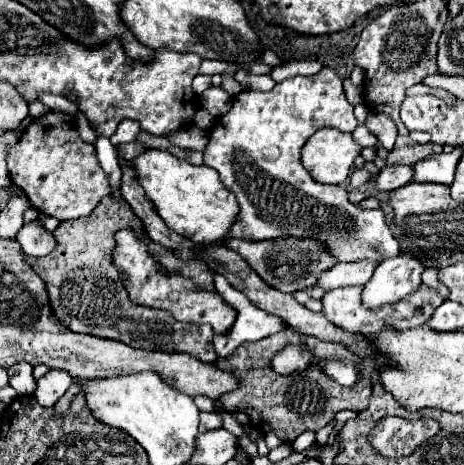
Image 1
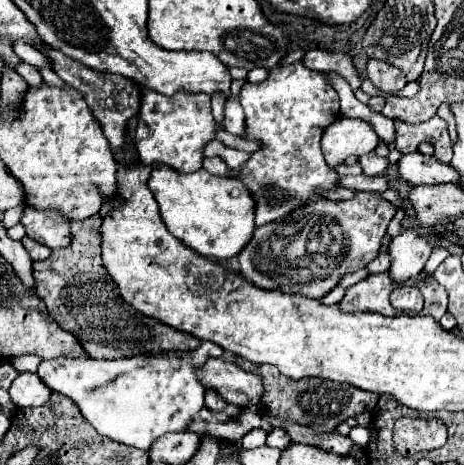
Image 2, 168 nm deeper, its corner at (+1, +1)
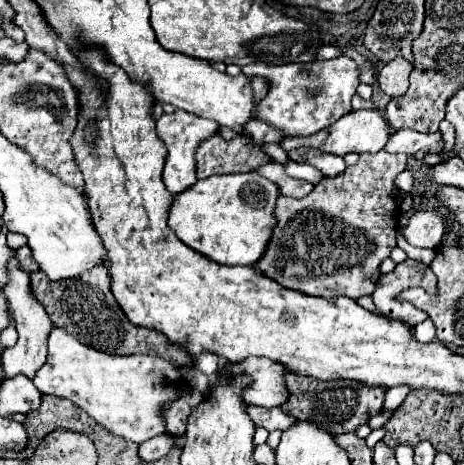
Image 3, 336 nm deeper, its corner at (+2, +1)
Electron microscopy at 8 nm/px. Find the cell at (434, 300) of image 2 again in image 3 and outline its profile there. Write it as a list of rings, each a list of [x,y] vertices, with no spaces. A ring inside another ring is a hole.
[[[414,259],[402,261],[400,265],[396,265],[392,273],[380,277],[372,293],[372,299],[376,307],[382,311],[382,315],[390,319],[400,319],[414,327],[424,319],[428,319],[428,315],[426,311],[416,309],[412,303],[398,299],[398,295],[410,287],[422,287],[432,295],[436,293],[436,275],[430,269],[430,265],[424,265],[422,261]]]

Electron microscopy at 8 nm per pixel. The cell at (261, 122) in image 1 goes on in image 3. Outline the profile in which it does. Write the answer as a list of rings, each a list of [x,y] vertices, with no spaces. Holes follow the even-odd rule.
[[[346,55],[306,65],[288,63],[280,67],[270,67],[264,63],[254,63],[242,67],[242,73],[246,77],[264,77],[270,83],[268,95],[260,101],[258,119],[282,129],[288,137],[314,135],[338,121],[342,115],[350,113],[350,99],[356,93],[356,87],[360,85],[360,71],[356,63]]]

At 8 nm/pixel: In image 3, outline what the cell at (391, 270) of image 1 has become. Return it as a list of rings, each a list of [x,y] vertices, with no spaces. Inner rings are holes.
[[[418,211],[410,217],[404,237],[414,247],[436,249],[444,235],[444,219],[436,211]]]

